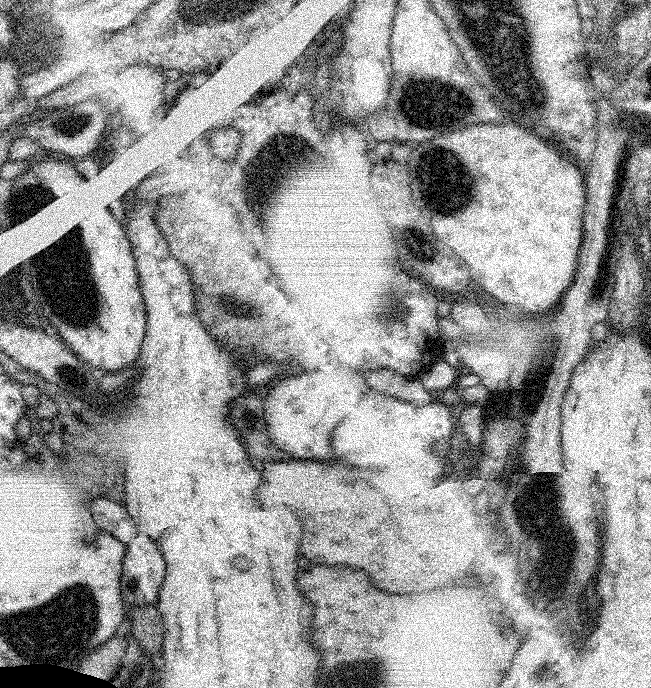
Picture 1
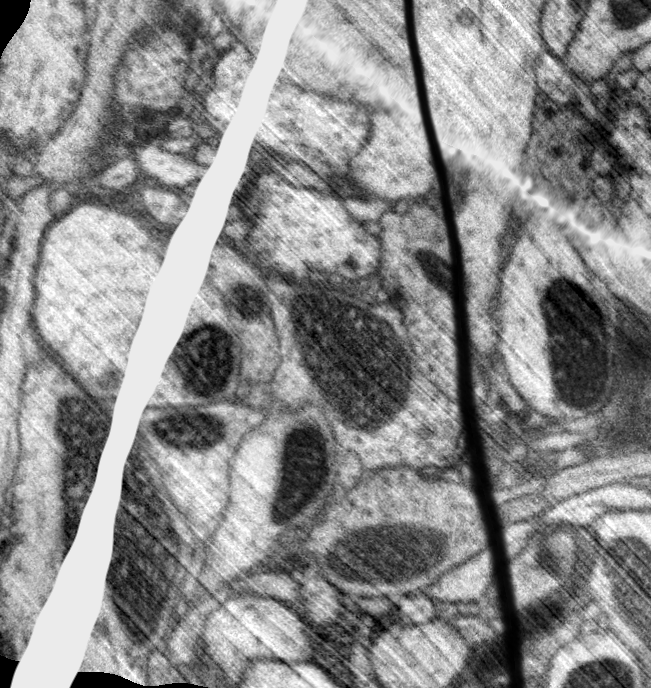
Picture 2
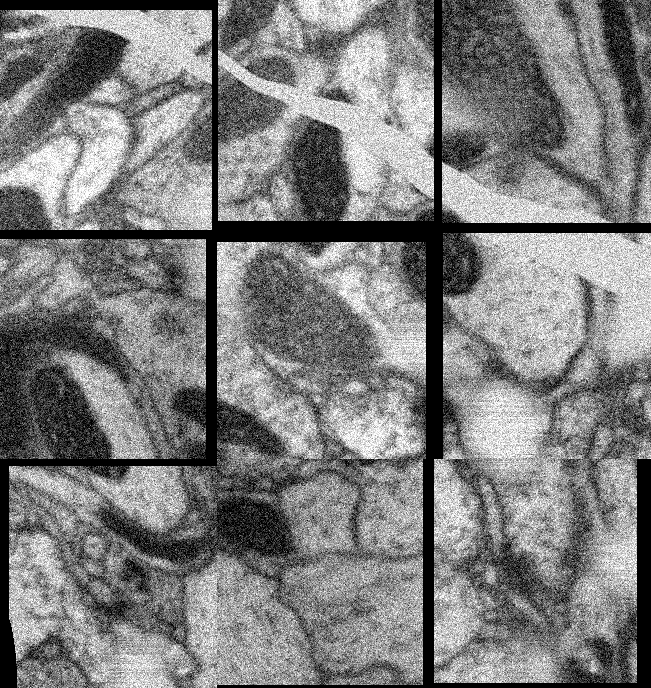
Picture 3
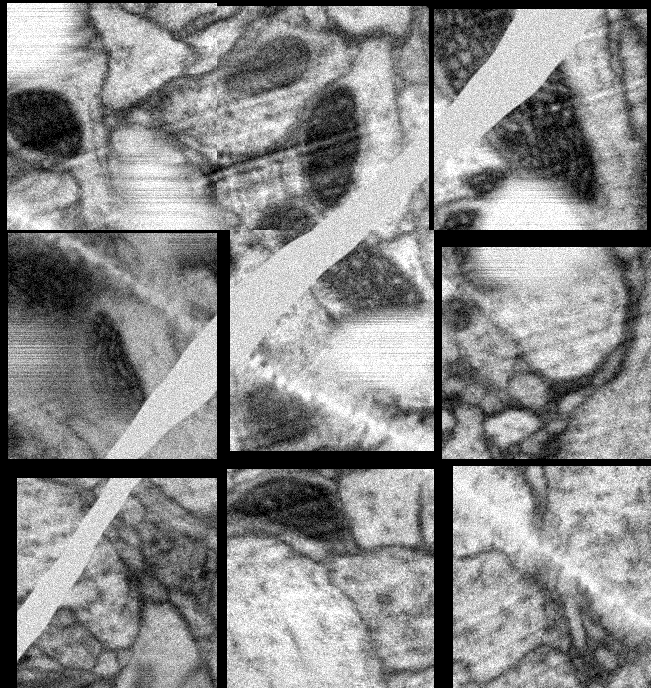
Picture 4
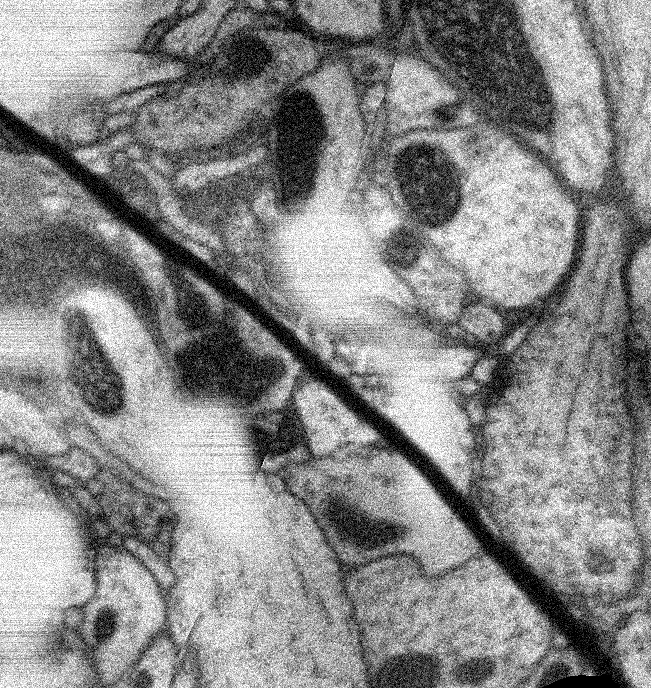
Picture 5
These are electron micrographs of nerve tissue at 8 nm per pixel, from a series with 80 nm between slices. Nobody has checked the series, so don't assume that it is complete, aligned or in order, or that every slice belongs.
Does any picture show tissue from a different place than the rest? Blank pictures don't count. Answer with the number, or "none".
none

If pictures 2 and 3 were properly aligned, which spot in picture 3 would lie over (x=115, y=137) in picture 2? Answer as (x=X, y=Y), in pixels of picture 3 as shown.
(x=561, y=442)

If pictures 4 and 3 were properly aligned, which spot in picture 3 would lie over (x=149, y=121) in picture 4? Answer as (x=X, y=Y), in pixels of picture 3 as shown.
(x=119, y=206)

